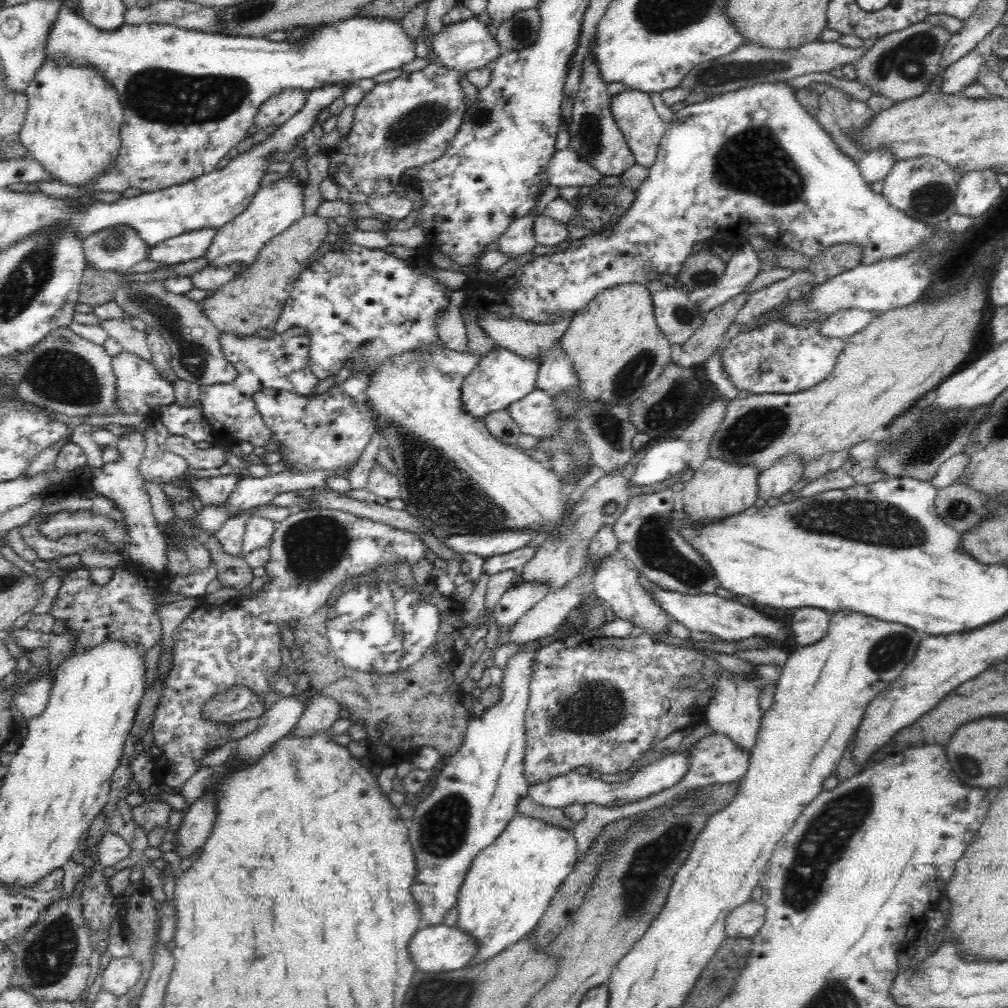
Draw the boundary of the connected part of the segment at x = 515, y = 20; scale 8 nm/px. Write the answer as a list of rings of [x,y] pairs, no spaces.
[[[528,9],[514,14],[504,21],[495,36],[500,44],[501,54],[526,50],[538,40],[541,18],[537,10]]]

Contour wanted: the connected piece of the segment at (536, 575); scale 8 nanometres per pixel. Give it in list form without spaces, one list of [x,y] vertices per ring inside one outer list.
[[[645,447],[636,452],[632,462],[624,466],[624,472],[615,472],[611,475],[605,475],[594,485],[589,487],[575,504],[570,520],[566,526],[560,530],[560,538],[544,541],[540,546],[534,549],[532,558],[523,564],[517,571],[516,584],[522,583],[542,583],[548,585],[548,594],[550,591],[564,588],[573,578],[581,573],[581,568],[585,564],[585,557],[589,544],[594,534],[603,526],[613,526],[617,518],[624,512],[626,502],[642,494],[652,494],[671,488],[672,484],[679,480],[680,474],[675,474],[663,482],[653,485],[632,486],[630,479],[634,476],[637,465],[645,456]]]

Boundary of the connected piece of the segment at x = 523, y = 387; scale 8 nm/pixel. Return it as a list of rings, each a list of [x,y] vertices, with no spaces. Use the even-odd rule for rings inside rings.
[[[497,347],[481,357],[479,365],[464,379],[460,388],[463,410],[473,418],[483,420],[488,414],[508,409],[535,390],[538,370],[536,361],[516,357],[512,351]]]

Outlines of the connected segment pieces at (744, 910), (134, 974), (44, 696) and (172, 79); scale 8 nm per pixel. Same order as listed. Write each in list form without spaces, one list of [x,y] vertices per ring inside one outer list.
[[[749,901],[732,910],[725,918],[725,936],[753,938],[763,926],[764,912],[760,901]]]
[[[130,955],[124,957],[111,957],[106,968],[101,970],[102,983],[100,990],[112,993],[117,999],[124,996],[130,988],[136,986],[141,976],[140,963]]]
[[[40,677],[17,692],[14,703],[27,722],[44,712],[49,701],[51,685],[50,678]]]
[[[62,4],[58,8],[58,14],[52,22],[50,32],[45,47],[45,60],[54,61],[54,63],[66,63],[66,65],[80,65],[92,67],[106,79],[116,91],[122,104],[123,123],[121,126],[121,147],[119,155],[116,157],[114,166],[108,169],[99,179],[90,183],[84,190],[92,192],[116,192],[121,195],[128,189],[142,190],[142,193],[155,192],[156,190],[163,190],[170,186],[184,184],[184,182],[191,181],[198,178],[203,174],[216,171],[216,164],[232,150],[238,146],[238,142],[242,142],[246,138],[248,128],[254,124],[254,114],[258,112],[258,106],[263,104],[274,94],[282,92],[288,88],[297,88],[298,90],[311,91],[318,90],[320,87],[328,85],[358,85],[359,80],[364,78],[372,78],[376,74],[388,72],[388,70],[396,70],[408,62],[412,62],[417,58],[416,54],[416,38],[411,38],[405,33],[404,27],[399,23],[399,20],[393,18],[382,18],[381,16],[356,16],[344,19],[333,25],[318,28],[315,31],[310,31],[307,35],[300,39],[300,42],[288,43],[272,42],[266,37],[248,37],[240,38],[240,36],[220,36],[220,34],[206,34],[200,30],[188,30],[185,28],[178,28],[171,24],[150,24],[144,23],[139,25],[128,25],[126,23],[118,26],[116,30],[98,30],[96,26],[90,24],[82,15],[75,13],[69,9],[68,6]]]

